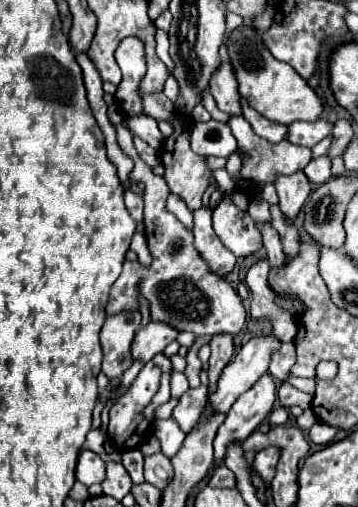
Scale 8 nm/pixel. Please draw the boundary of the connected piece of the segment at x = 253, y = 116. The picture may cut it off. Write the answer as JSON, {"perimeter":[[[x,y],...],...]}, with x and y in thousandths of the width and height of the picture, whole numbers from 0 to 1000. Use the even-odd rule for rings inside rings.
{"perimeter":[[[676,195],[676,219],[682,219],[682,235],[704,247],[715,266],[726,266],[726,270],[737,270],[749,278],[793,278],[804,270],[804,250],[732,231],[682,195]]]}

